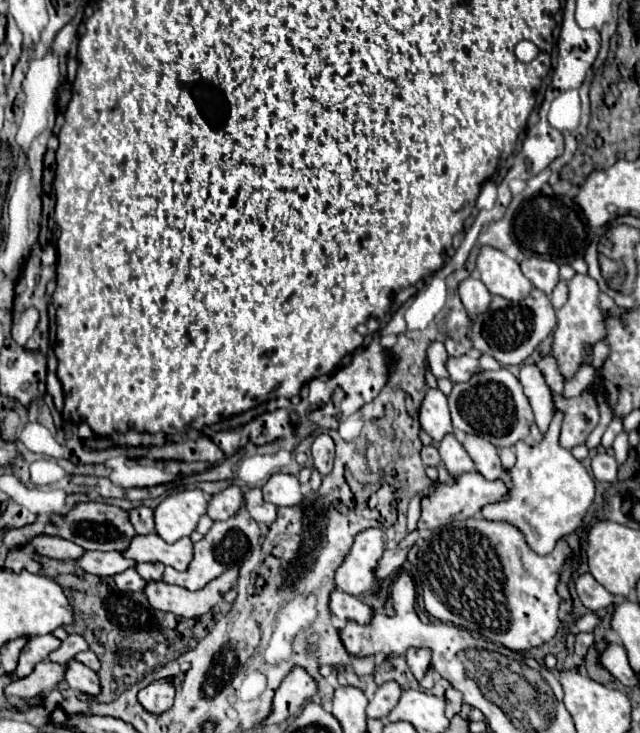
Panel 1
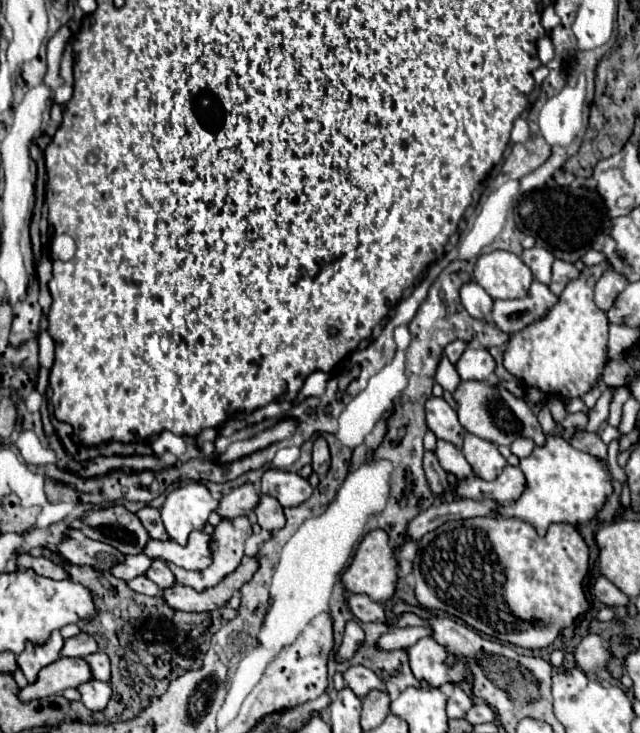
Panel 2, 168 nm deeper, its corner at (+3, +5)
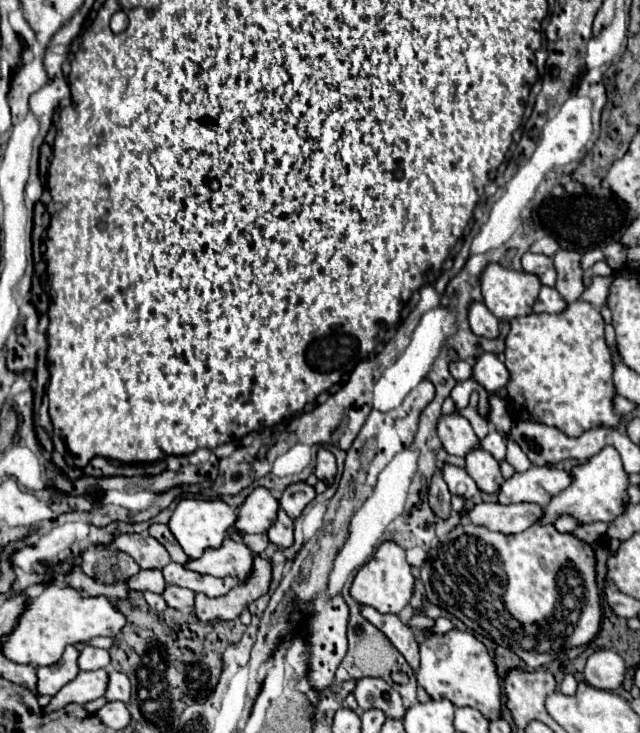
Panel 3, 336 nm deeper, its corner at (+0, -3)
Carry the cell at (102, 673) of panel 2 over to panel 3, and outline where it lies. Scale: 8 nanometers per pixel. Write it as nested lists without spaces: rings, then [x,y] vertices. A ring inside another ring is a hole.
[[[110,670],[108,672],[108,688],[106,688],[106,700],[120,700],[128,702],[130,698],[130,680],[126,674]]]

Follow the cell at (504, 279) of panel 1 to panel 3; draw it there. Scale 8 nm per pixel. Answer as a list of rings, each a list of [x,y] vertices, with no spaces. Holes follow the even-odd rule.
[[[496,262],[484,268],[480,284],[484,304],[498,318],[530,314],[542,286],[534,274],[510,270]]]

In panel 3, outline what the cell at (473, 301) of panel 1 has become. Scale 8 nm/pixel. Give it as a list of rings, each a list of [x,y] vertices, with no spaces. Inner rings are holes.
[[[472,302],[468,308],[468,320],[470,320],[470,328],[476,336],[484,336],[484,338],[496,338],[500,334],[500,322],[498,318],[486,308],[484,302]]]

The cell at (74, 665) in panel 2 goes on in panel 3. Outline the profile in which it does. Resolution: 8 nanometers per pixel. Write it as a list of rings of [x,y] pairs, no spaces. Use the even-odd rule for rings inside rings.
[[[82,670],[74,680],[70,680],[66,686],[58,690],[58,694],[50,700],[48,706],[42,708],[42,712],[54,712],[64,708],[70,702],[90,702],[104,696],[108,684],[108,672],[106,670]]]

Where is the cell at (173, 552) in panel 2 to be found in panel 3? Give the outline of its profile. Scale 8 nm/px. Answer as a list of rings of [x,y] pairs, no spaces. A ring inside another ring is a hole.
[[[226,538],[220,548],[206,548],[204,554],[196,560],[184,564],[184,568],[210,574],[210,576],[234,576],[238,580],[246,580],[252,570],[252,554],[246,544],[236,544],[234,540]]]

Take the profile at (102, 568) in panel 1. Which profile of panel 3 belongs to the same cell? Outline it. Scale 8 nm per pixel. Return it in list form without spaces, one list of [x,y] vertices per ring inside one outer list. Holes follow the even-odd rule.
[[[140,570],[136,576],[128,578],[128,588],[130,590],[138,590],[138,592],[156,592],[156,594],[162,594],[166,582],[162,578],[162,572],[160,570]]]

